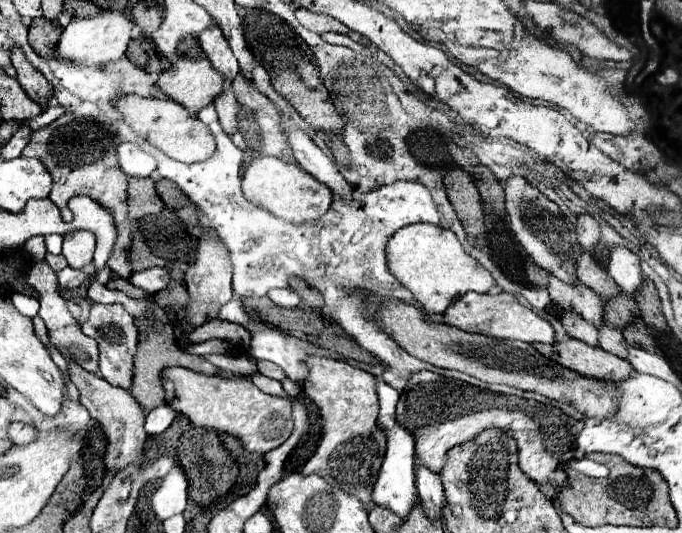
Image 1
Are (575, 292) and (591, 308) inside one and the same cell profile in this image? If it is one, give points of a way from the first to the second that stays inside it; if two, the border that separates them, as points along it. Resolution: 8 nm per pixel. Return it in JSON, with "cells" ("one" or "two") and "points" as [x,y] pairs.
{"cells":"one","points":[[588,309]]}

